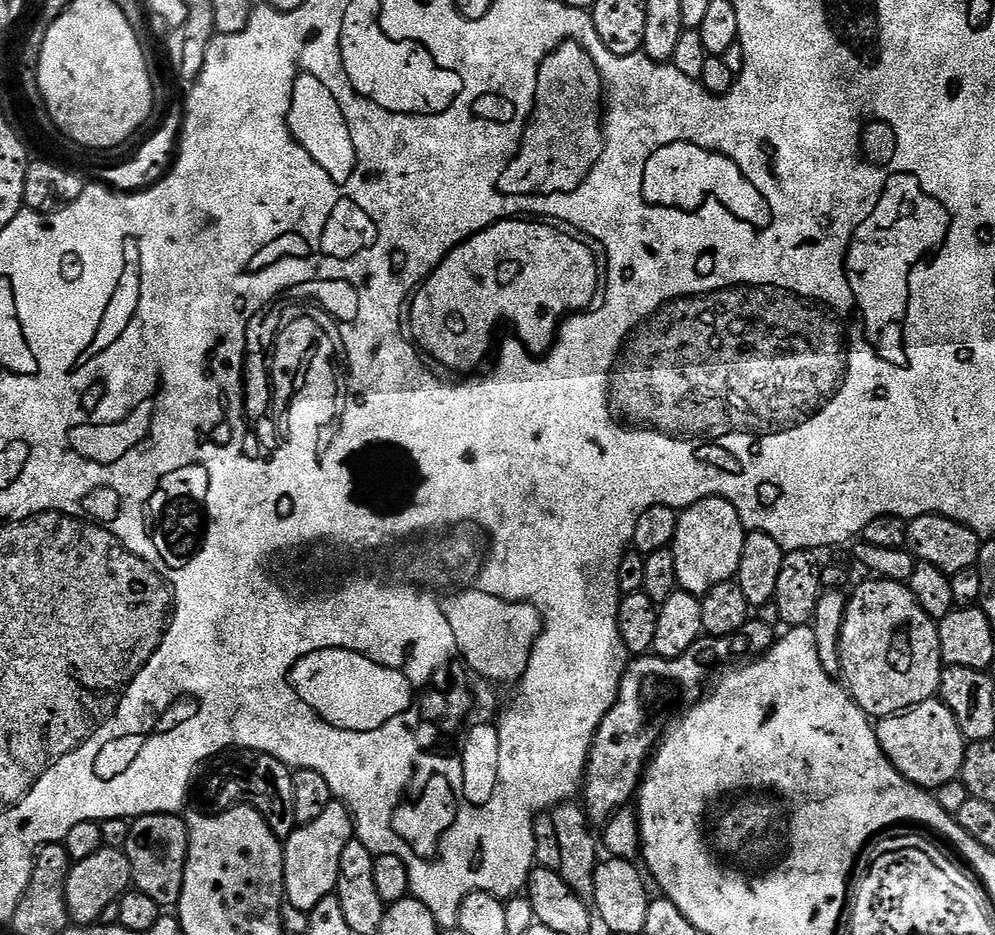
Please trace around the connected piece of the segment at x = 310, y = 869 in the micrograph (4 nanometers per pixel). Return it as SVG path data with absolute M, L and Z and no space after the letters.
M339 802L326 806L326 811L315 822L299 825L283 841L284 845L284 896L301 914L307 914L322 902L322 898L333 895L338 882L338 866L342 850L346 850L349 840L354 836L352 813Z

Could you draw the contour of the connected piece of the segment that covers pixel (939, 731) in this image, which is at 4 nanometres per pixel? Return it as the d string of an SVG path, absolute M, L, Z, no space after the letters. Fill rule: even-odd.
M933 698L910 708L899 716L885 716L875 725L876 737L888 761L912 784L925 790L935 790L957 779L964 765L966 741L958 730L954 714L943 700Z

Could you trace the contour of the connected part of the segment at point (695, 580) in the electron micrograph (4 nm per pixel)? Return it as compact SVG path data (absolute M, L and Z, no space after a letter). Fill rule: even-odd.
M711 496L699 500L683 509L678 515L678 530L672 539L671 549L674 554L674 566L678 566L678 585L691 596L704 597L709 590L719 584L729 583L735 577L738 566L742 562L742 546L746 529L738 518L738 510L728 500L720 496Z

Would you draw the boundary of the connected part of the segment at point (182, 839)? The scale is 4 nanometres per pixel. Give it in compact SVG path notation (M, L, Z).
M150 814L137 816L131 821L130 838L126 838L122 851L130 862L132 884L135 891L154 898L162 906L179 905L184 871L188 865L188 821L183 815Z

